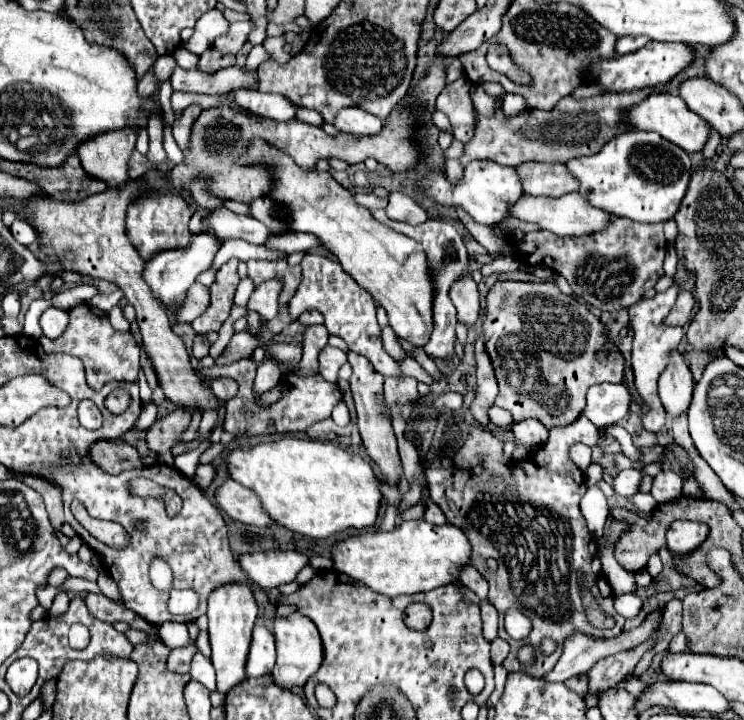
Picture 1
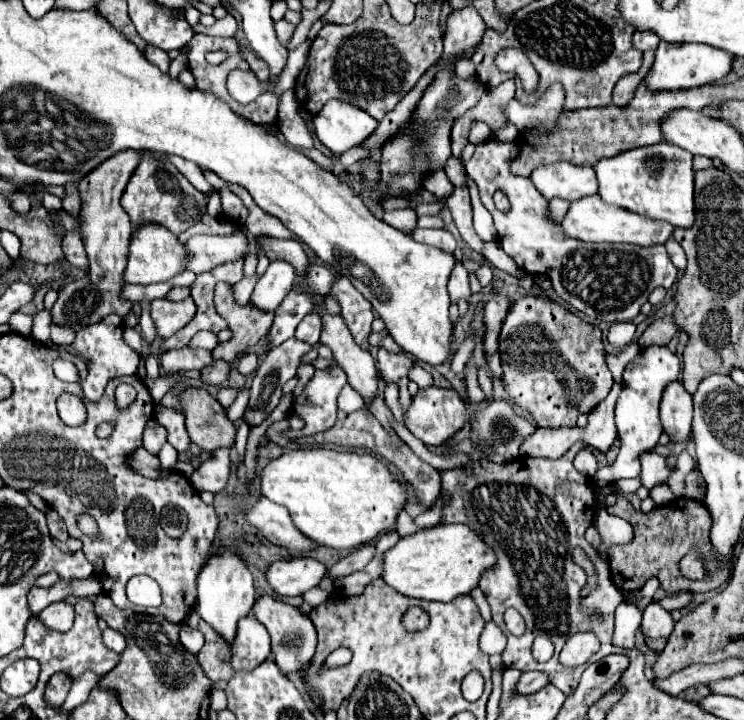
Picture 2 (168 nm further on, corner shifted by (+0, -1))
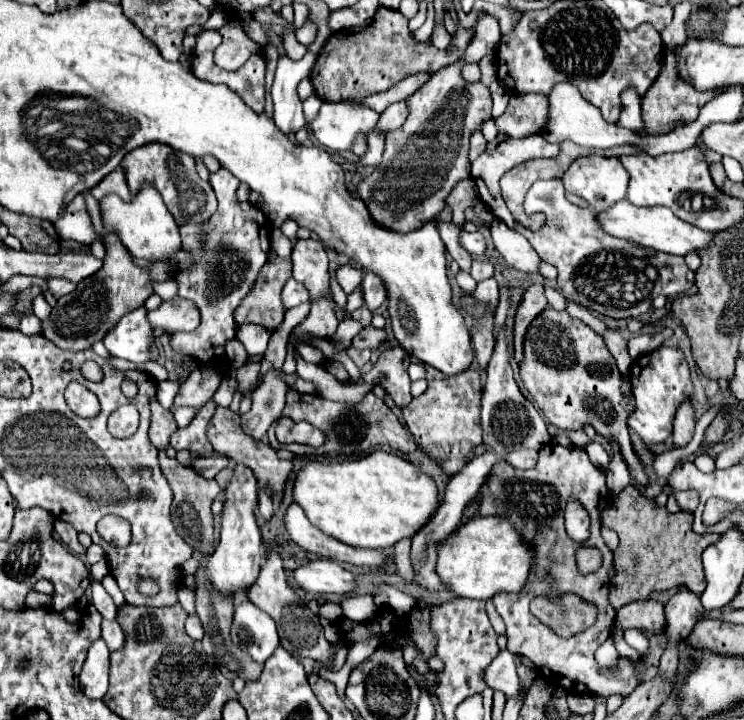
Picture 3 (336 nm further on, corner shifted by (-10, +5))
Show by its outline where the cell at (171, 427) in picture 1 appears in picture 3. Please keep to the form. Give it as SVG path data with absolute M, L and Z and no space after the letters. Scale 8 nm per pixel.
M151 398L151 428L149 428L149 440L155 448L167 448L169 436L177 430L175 418L171 410L165 410L159 406L155 398Z

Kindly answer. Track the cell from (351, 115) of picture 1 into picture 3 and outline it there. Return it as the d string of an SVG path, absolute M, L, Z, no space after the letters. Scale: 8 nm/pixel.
M323 102L315 120L309 124L315 140L329 150L349 150L357 134L369 136L379 114L371 108L345 102Z

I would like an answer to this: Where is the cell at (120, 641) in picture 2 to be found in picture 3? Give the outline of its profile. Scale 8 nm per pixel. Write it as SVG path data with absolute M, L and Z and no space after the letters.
M111 620L101 622L101 638L109 646L109 650L119 650L125 644L125 634L115 620L113 622Z

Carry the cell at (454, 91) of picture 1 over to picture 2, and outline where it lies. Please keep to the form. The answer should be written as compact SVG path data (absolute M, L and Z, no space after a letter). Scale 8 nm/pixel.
M475 120L473 124L471 124L471 132L469 132L469 144L481 144L481 142L485 142L485 140L489 140L489 126L485 124L485 122L479 122L479 120Z

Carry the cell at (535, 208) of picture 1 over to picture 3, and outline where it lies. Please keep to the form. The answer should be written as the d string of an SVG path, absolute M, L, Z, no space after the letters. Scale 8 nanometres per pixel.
M629 200L617 202L611 210L605 210L603 214L599 214L599 220L603 222L603 230L607 230L607 234L611 234L615 238L639 242L639 246L653 248L657 252L665 252L665 254L673 254L673 256L687 256L689 252L707 250L715 236L713 232L707 232L693 224L683 222L681 218L677 218L671 210L667 210L663 206L639 208L639 206L633 206Z

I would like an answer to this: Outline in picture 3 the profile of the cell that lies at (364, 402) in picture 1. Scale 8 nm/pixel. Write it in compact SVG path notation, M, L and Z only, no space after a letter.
M297 240L293 248L293 278L311 292L311 300L331 296L327 252L319 240Z

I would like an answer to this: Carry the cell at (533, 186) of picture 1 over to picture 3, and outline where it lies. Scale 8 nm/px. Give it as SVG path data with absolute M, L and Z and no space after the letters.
M589 154L589 156L577 158L571 164L567 174L563 176L563 184L565 184L567 192L585 198L589 202L589 206L593 206L593 210L605 212L615 202L625 198L627 184L629 184L629 174L627 174L627 170L623 170L623 164L621 164L619 158L605 158L605 156Z

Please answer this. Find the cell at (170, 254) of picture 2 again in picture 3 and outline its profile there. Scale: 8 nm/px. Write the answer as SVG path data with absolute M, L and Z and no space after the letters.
M143 184L141 190L129 202L121 200L117 194L107 194L101 198L99 204L105 232L117 234L131 256L145 260L169 260L173 254L179 252L179 226L173 222L171 212L161 200L161 194L151 184Z

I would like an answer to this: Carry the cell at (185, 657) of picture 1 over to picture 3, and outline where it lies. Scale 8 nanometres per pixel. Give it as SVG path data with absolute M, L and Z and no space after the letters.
M189 614L189 616L187 616L185 630L187 630L187 634L189 634L191 638L195 638L195 640L201 640L201 638L203 638L203 626L201 626L197 614Z

